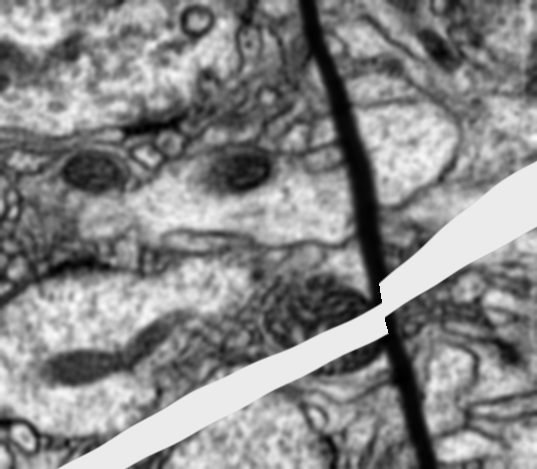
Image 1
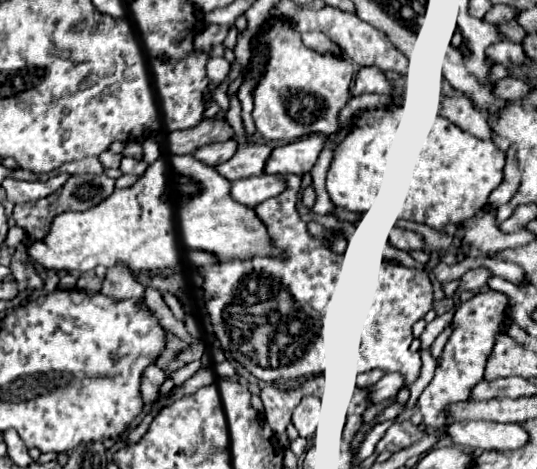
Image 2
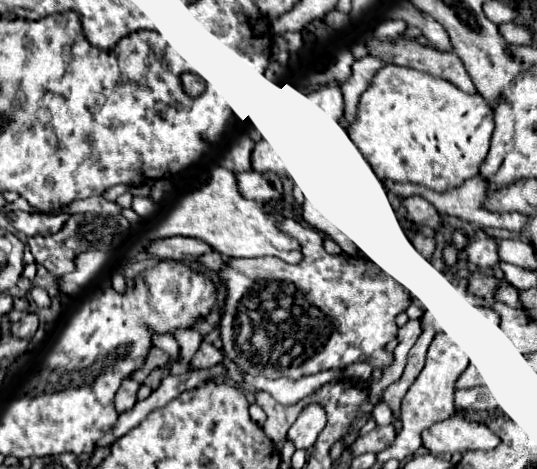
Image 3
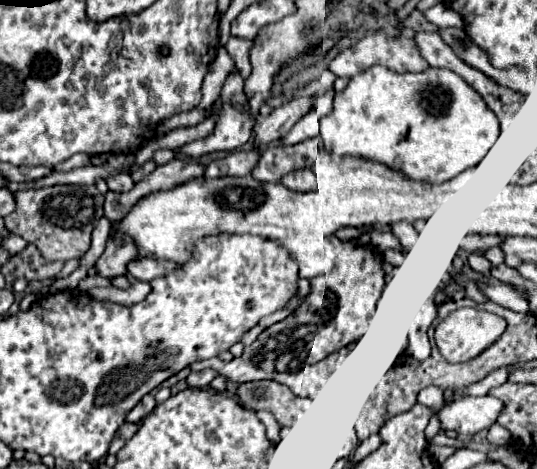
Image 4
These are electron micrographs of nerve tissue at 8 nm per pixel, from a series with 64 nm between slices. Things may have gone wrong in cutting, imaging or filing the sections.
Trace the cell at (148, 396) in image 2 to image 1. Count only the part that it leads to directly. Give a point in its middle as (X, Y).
(170, 376)

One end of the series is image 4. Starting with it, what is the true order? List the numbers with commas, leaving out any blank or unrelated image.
4, 1, 3, 2

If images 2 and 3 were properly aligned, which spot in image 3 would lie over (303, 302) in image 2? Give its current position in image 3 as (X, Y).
(316, 297)

